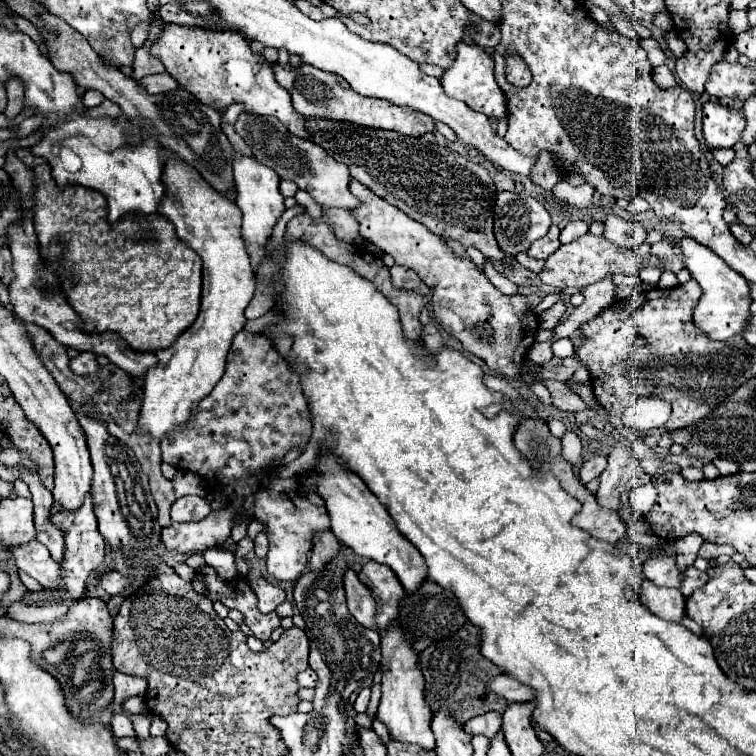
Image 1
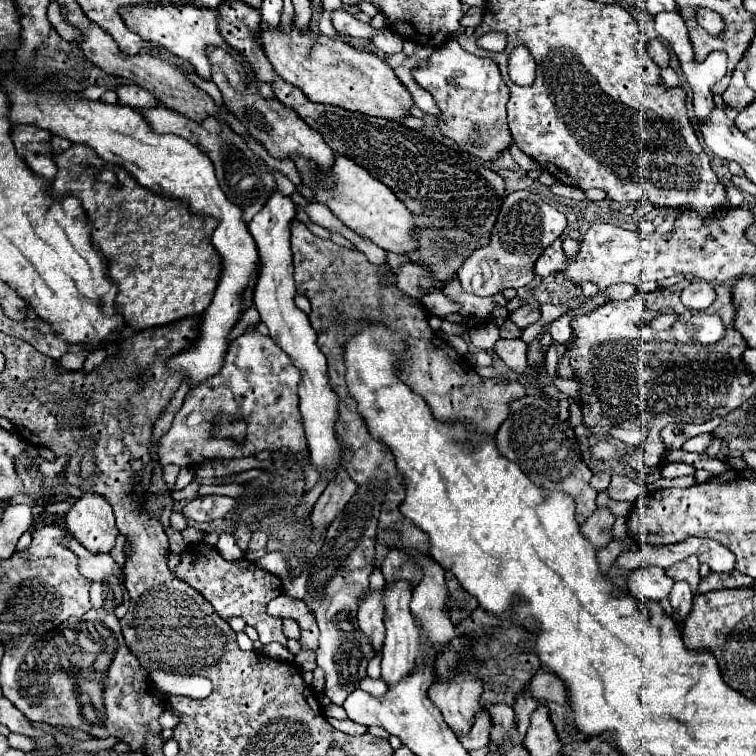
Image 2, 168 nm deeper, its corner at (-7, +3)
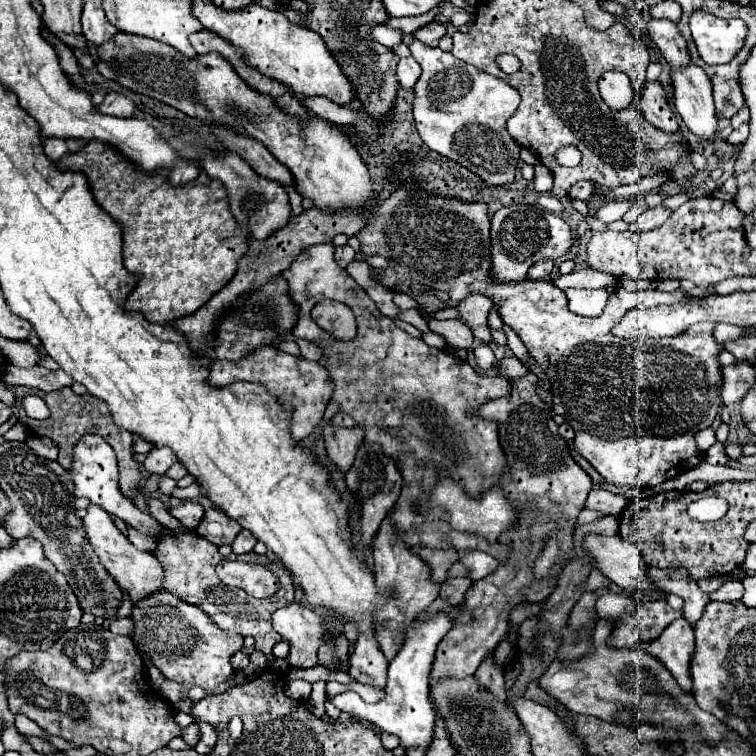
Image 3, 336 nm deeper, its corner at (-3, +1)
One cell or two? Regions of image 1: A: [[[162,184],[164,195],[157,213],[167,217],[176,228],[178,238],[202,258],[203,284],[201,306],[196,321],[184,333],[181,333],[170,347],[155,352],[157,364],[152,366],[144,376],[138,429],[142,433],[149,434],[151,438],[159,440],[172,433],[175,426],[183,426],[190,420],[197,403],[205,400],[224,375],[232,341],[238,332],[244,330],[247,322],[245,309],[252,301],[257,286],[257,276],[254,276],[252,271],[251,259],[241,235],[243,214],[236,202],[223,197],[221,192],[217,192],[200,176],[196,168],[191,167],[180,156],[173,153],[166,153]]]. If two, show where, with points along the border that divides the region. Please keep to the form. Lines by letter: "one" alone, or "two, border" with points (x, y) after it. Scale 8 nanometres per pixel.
A: one

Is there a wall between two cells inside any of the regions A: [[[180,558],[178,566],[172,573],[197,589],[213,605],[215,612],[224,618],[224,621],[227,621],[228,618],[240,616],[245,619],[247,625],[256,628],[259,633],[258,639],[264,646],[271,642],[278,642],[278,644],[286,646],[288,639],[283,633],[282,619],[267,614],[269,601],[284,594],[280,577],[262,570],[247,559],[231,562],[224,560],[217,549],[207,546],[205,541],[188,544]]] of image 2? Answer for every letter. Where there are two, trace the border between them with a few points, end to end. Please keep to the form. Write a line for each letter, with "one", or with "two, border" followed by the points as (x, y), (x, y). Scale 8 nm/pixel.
A: one

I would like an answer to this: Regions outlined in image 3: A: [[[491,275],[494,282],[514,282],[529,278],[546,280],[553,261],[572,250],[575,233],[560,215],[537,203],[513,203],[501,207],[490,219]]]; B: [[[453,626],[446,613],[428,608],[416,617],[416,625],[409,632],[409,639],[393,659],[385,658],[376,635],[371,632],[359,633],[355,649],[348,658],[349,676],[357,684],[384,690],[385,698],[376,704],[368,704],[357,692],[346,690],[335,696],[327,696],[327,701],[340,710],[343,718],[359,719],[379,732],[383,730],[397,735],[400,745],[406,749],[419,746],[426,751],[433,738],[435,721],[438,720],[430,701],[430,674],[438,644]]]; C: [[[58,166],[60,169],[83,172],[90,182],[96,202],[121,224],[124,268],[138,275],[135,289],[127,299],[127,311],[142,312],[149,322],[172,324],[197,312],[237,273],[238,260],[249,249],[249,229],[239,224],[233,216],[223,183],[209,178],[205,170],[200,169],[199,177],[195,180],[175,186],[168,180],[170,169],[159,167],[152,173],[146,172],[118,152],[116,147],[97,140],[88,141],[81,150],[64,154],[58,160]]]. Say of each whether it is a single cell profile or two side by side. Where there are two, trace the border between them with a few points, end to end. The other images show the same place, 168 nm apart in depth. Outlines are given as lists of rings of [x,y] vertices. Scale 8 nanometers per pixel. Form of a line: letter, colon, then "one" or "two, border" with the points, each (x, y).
A: two, border (552, 261), (549, 258), (538, 260), (526, 271), (527, 277)
B: two, border (390, 659), (387, 675), (384, 690)
C: one

